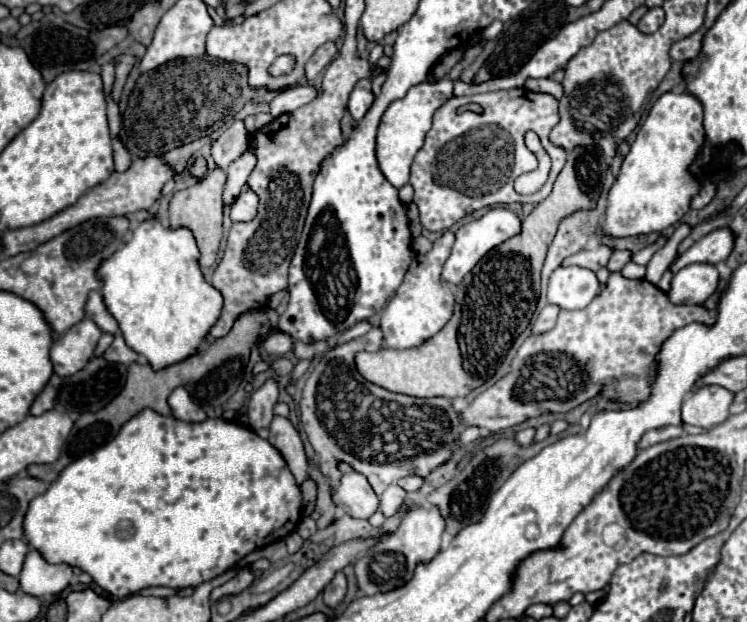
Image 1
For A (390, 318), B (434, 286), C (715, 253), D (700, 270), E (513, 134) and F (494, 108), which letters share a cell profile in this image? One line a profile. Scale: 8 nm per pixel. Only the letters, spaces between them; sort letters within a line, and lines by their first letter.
A B
C
D
E F

